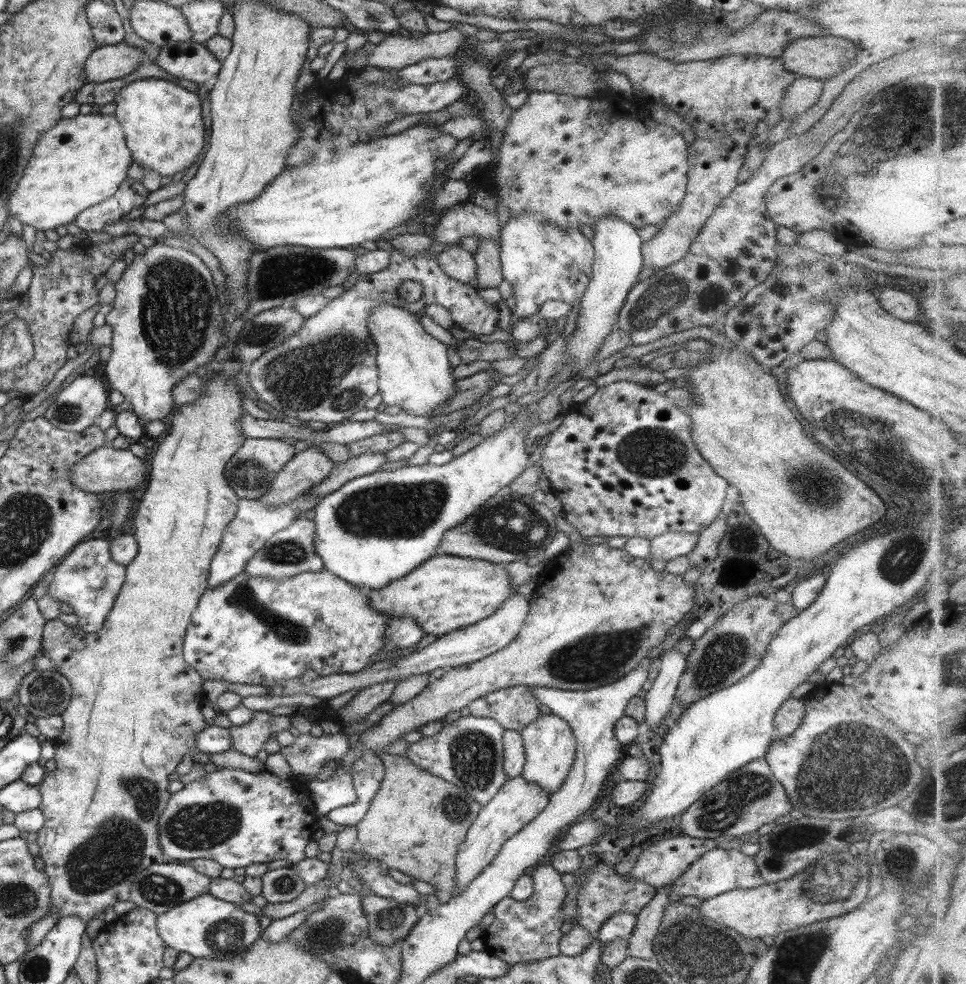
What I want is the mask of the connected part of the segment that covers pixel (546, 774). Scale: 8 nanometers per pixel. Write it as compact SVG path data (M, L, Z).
M544 711L538 718L527 724L520 731L524 741L526 763L523 768L522 778L532 782L548 792L548 796L556 794L558 788L564 784L568 772L572 770L576 758L576 737L567 722L552 712Z

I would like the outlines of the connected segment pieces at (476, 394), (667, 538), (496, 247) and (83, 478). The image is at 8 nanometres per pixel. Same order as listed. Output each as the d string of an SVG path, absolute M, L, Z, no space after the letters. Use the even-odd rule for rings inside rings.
M495 370L482 371L472 376L458 379L455 382L457 386L457 393L454 399L446 401L444 407L440 407L438 411L432 413L432 418L442 416L442 414L452 414L456 410L469 408L474 405L476 401L479 401L489 390L492 390L497 385L494 381Z
M665 532L651 540L648 560L672 560L679 556L687 556L697 545L699 533Z
M480 239L478 250L473 254L476 261L478 291L499 287L502 278L501 243L492 239Z
M102 447L91 452L86 458L79 460L69 470L71 481L79 488L96 494L104 492L133 491L144 482L146 465L144 459L136 457L130 449L114 449Z

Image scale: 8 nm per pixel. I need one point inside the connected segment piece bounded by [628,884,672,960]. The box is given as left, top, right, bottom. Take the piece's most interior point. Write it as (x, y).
(641, 943)

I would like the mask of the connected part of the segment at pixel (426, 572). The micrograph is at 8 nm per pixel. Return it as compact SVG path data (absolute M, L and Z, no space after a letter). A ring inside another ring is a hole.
M434 555L408 576L380 590L364 590L370 604L388 618L404 615L416 620L426 635L444 636L472 626L499 610L516 588L504 564L459 556Z

